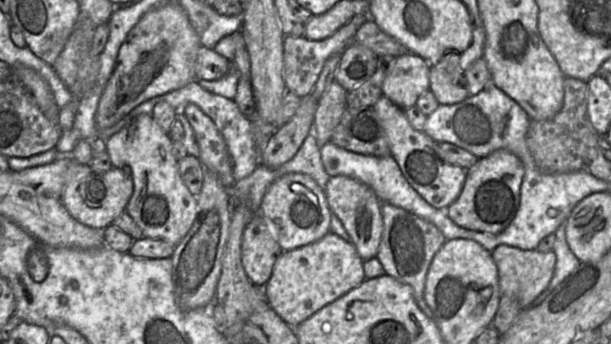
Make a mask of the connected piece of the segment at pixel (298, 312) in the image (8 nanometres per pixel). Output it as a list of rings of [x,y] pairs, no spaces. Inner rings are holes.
[[[329,231],[313,243],[280,254],[263,288],[266,300],[283,321],[296,327],[324,306],[359,286],[366,279],[363,262],[351,242]]]

